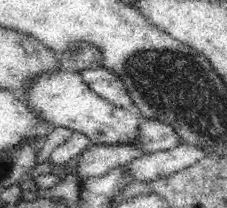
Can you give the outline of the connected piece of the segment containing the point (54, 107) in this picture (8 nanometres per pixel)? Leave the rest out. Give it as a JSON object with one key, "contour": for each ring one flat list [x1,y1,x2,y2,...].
{"contour":[[58,71,58,73,44,73,42,77,36,78,31,89,20,93,20,96,34,112,44,116,51,125,85,135,92,146,118,147,138,143,140,139,138,131,144,119,136,111,127,111,96,95,88,85,85,85,78,72,68,74,66,71]]}

